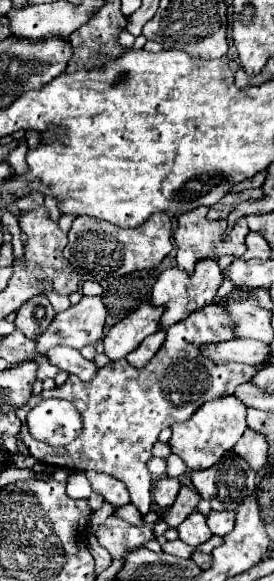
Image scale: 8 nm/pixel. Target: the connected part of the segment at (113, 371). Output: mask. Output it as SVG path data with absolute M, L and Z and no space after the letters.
M208 304L166 330L166 342L146 364L146 368L134 368L122 358L100 368L98 376L90 382L82 382L78 376L68 376L64 386L42 390L42 394L34 396L36 402L42 398L64 398L76 406L84 426L82 434L74 442L54 448L46 442L34 440L26 426L28 404L16 412L16 416L22 420L20 438L28 446L30 454L42 464L78 472L96 470L118 478L126 484L130 502L142 514L146 514L152 506L154 484L152 474L148 472L148 460L152 458L152 448L158 442L158 434L176 422L186 422L204 402L232 394L238 384L252 380L252 376L258 372L256 366L246 364L214 364L198 352L198 346L204 342L220 342L228 338L234 338L234 334L224 304Z

